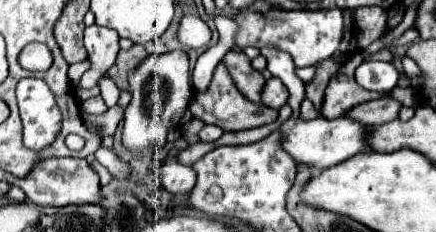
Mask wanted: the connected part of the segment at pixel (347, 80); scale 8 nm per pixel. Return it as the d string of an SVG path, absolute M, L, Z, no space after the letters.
M373 42L369 48L365 48L361 54L355 54L347 64L343 64L339 68L339 72L331 78L327 90L325 90L325 102L321 106L321 114L327 120L335 120L345 116L351 108L359 106L361 102L369 102L369 100L377 100L385 94L381 92L371 92L361 88L355 82L355 68L361 64L361 58L365 58L367 54L373 54L381 50L381 42Z

